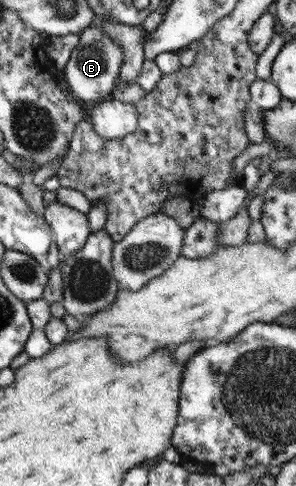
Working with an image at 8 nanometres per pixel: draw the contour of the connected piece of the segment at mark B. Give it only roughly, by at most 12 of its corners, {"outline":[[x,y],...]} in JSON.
{"outline":[[95,24],[64,68],[83,102],[109,99],[124,55]]}

